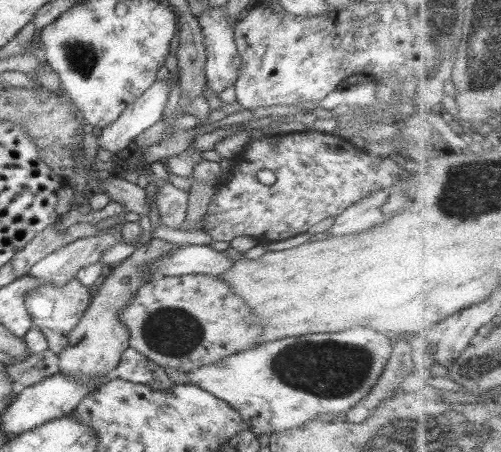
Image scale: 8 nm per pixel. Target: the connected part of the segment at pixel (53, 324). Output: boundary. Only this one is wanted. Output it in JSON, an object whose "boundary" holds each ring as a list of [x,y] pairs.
{"boundary":[[[75,278],[59,287],[40,280],[39,286],[24,296],[23,304],[30,316],[31,324],[47,339],[47,349],[50,352],[59,355],[62,349],[65,349],[68,334],[76,327],[82,314],[91,304],[91,291],[91,288],[81,286]]]}

